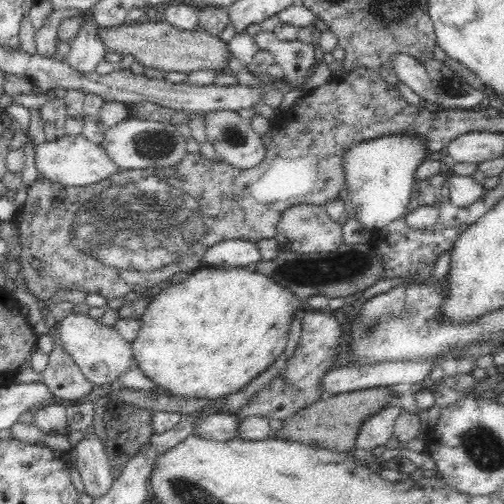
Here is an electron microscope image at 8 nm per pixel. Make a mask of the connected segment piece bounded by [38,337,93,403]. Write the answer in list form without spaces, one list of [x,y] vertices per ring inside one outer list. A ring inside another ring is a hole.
[[[56,337],[54,350],[49,355],[48,365],[39,373],[38,380],[48,385],[54,400],[80,402],[92,390],[93,384],[86,380]]]

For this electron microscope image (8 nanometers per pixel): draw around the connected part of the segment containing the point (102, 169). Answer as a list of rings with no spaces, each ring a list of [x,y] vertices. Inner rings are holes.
[[[64,135],[52,142],[44,141],[36,145],[36,166],[41,178],[47,178],[64,186],[83,187],[106,180],[122,171],[104,151],[104,147],[94,144],[84,135]]]

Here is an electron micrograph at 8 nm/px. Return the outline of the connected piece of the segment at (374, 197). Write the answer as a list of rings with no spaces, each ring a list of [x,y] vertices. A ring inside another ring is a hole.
[[[394,135],[376,138],[372,142],[362,142],[345,154],[345,188],[354,206],[354,216],[362,228],[373,232],[405,216],[415,183],[414,171],[429,153],[423,140],[419,140],[416,135]]]

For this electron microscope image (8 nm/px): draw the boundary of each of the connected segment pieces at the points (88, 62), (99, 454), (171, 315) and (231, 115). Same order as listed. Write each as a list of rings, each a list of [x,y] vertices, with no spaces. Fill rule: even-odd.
[[[85,13],[88,20],[71,40],[70,51],[65,60],[68,65],[82,74],[90,74],[105,54],[104,42],[96,35],[97,23]]]
[[[94,433],[85,436],[74,448],[77,454],[76,469],[84,483],[85,493],[93,500],[106,496],[115,480],[102,442]]]
[[[203,266],[151,298],[139,318],[141,329],[131,343],[132,353],[146,377],[176,397],[223,398],[247,386],[275,363],[287,346],[292,321],[301,307],[303,302],[289,288],[252,267]]]
[[[219,110],[206,115],[205,133],[208,143],[216,149],[218,160],[244,170],[264,160],[266,145],[262,137],[242,120],[238,111]]]

